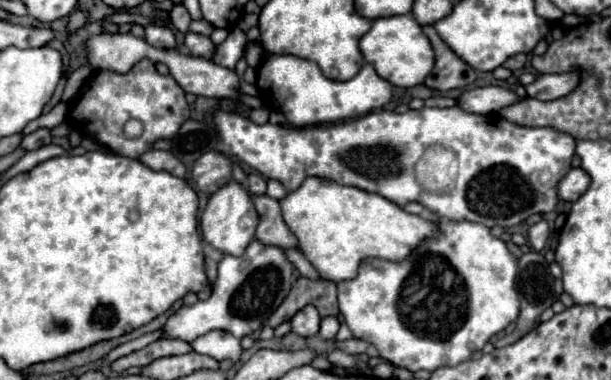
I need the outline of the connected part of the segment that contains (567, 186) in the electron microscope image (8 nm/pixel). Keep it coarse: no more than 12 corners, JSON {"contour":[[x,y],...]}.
{"contour":[[583,168],[559,182],[559,198],[575,202],[591,186]]}

